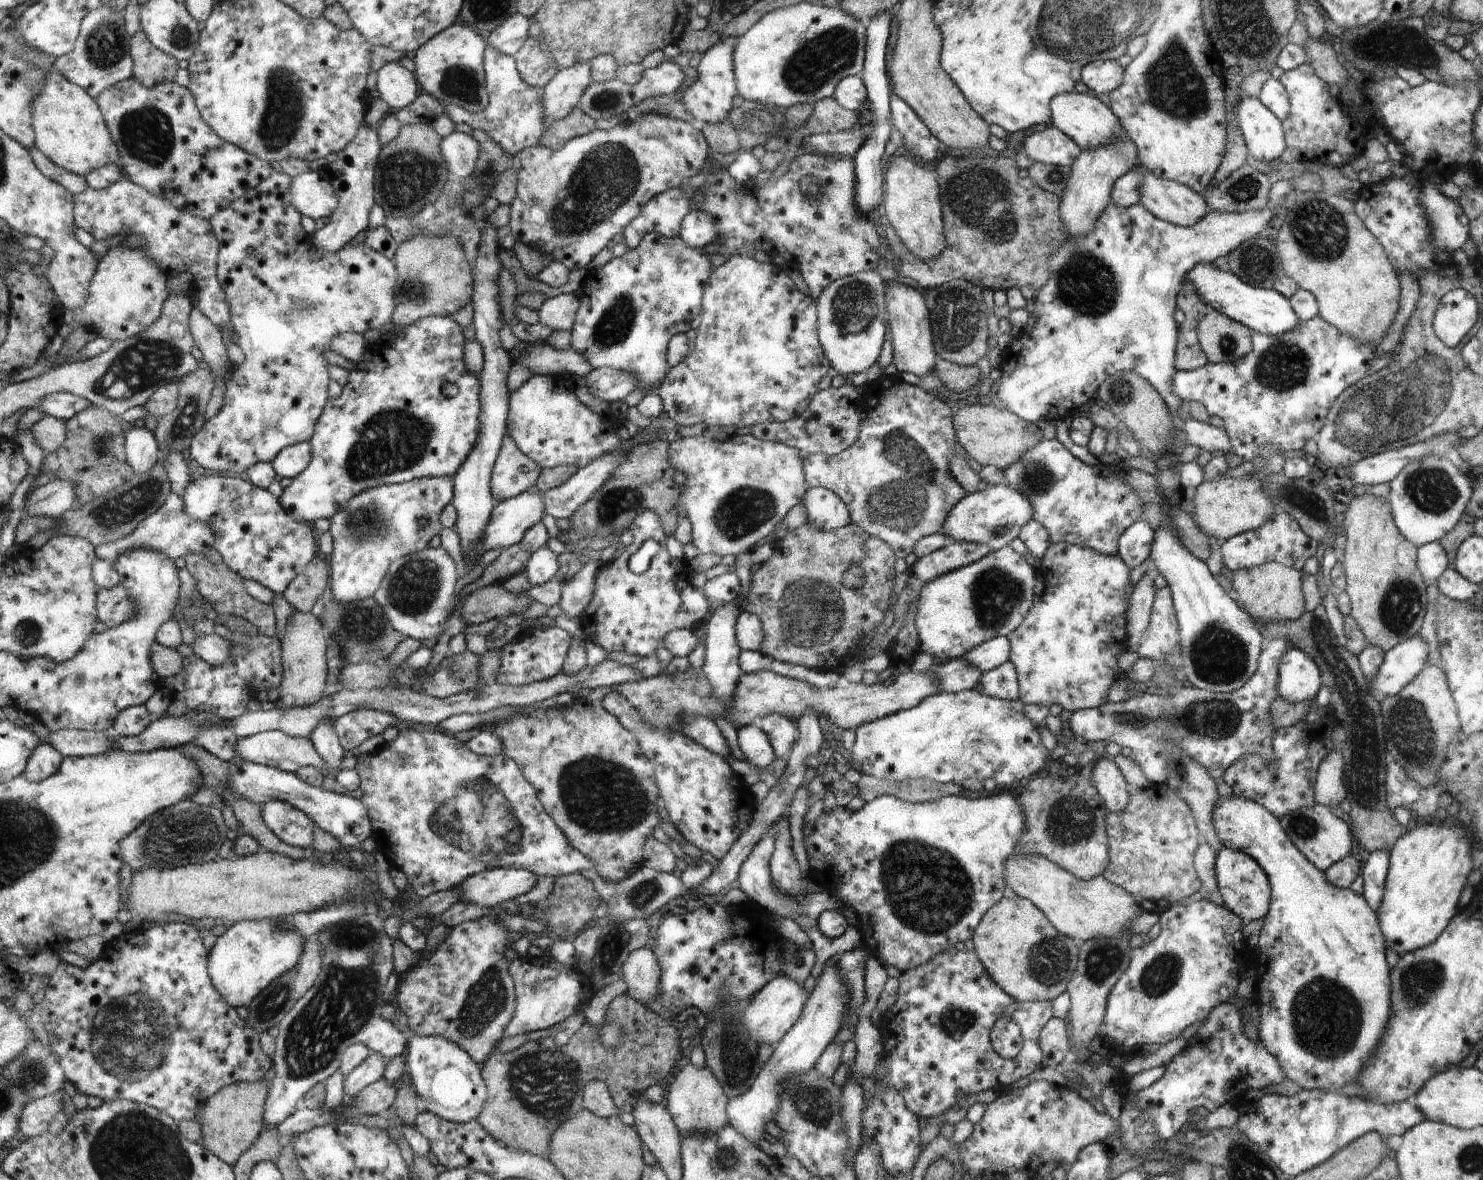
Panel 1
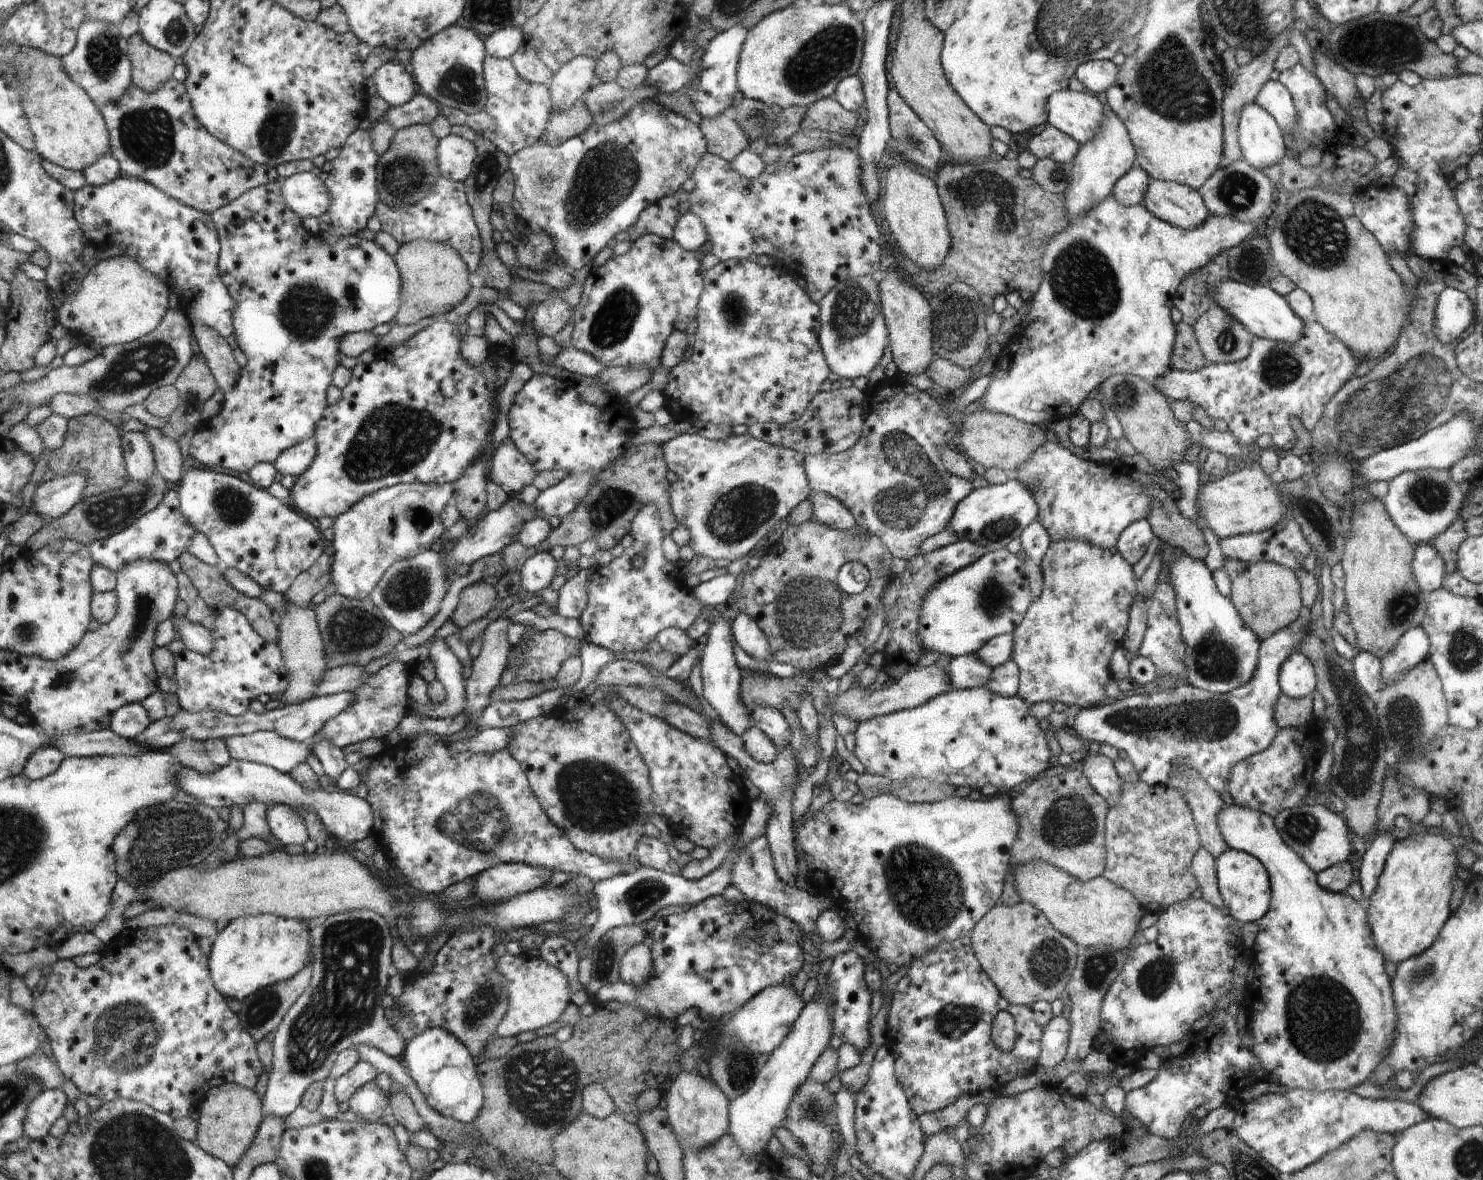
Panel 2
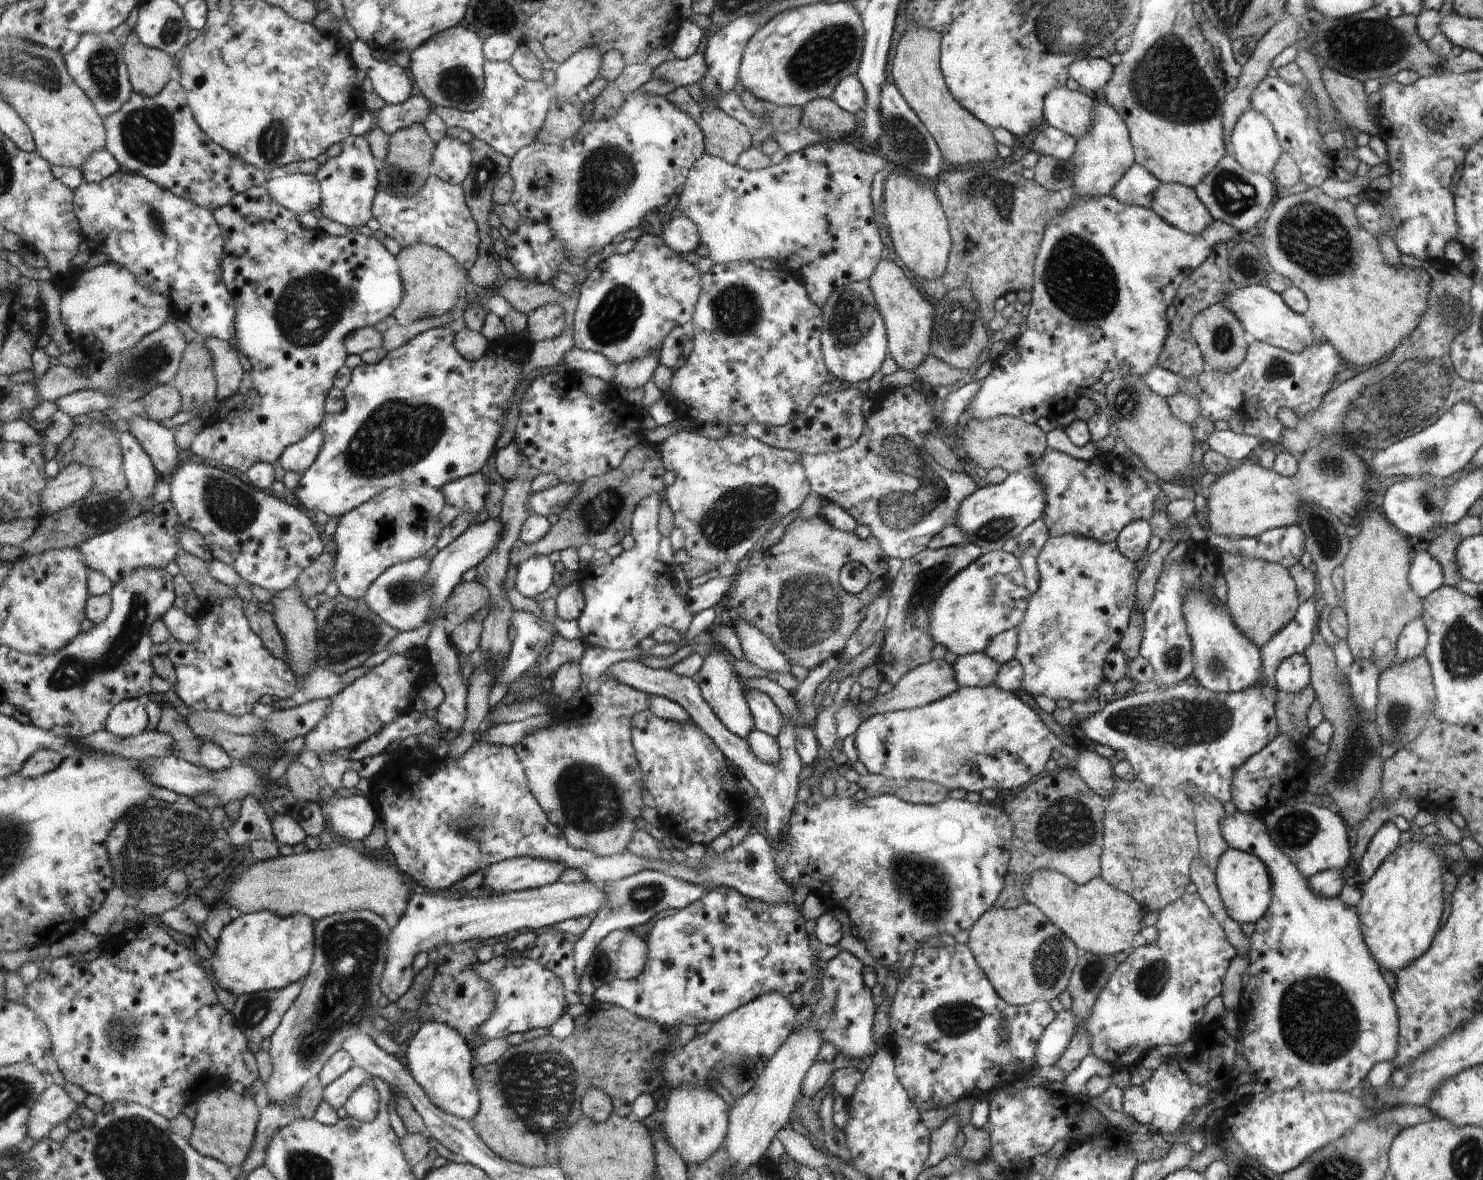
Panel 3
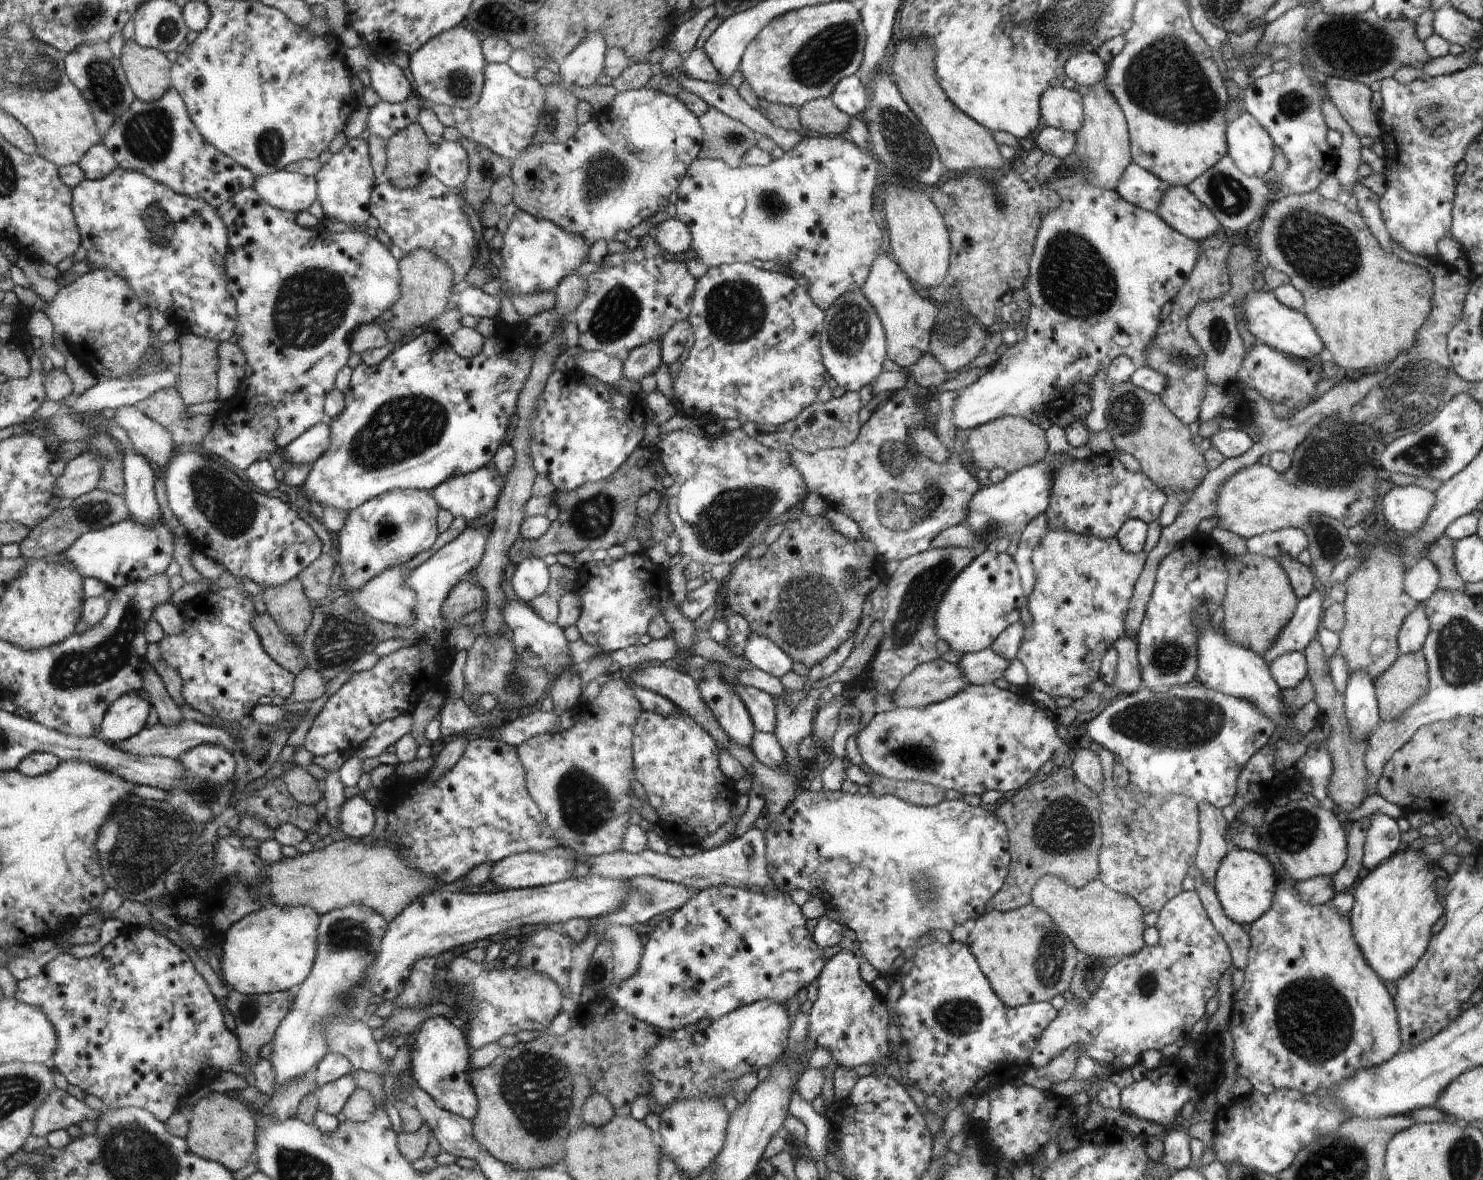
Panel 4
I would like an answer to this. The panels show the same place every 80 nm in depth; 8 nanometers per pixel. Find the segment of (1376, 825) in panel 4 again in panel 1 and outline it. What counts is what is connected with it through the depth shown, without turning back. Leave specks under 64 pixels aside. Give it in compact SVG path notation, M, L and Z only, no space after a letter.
M1374 851L1366 854L1362 861L1364 868L1360 868L1364 880L1363 897L1368 906L1378 913L1385 895L1387 872L1389 871L1389 852Z

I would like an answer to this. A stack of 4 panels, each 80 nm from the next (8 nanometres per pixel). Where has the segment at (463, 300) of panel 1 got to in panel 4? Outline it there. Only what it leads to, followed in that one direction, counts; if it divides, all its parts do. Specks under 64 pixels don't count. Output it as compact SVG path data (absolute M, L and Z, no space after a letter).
M425 248L405 253L399 260L399 272L402 274L402 294L399 302L391 308L395 318L398 317L398 308L404 310L404 320L410 326L421 326L438 318L448 306L448 296L453 294L455 272L451 269L447 261L437 257L435 253L427 251Z

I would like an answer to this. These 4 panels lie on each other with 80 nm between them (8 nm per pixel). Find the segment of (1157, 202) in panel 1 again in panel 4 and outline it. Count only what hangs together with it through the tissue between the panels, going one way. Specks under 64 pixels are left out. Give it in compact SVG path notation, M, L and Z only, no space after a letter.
M1182 185L1169 186L1164 191L1158 215L1169 227L1195 241L1203 241L1222 231L1214 213Z

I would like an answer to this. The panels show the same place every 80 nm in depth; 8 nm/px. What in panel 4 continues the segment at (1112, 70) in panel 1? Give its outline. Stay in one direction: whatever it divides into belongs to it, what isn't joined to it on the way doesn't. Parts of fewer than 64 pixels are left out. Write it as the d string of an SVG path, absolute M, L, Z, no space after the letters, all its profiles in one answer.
M1075 51L1066 61L1066 76L1080 86L1093 87L1106 79L1107 67L1097 54Z

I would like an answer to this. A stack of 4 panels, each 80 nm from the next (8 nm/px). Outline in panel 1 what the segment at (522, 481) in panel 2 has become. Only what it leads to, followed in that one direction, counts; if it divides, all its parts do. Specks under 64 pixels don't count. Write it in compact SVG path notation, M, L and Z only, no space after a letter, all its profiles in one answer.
M510 435L504 436L502 452L491 476L491 493L499 503L530 490L538 482L542 468L521 451Z

